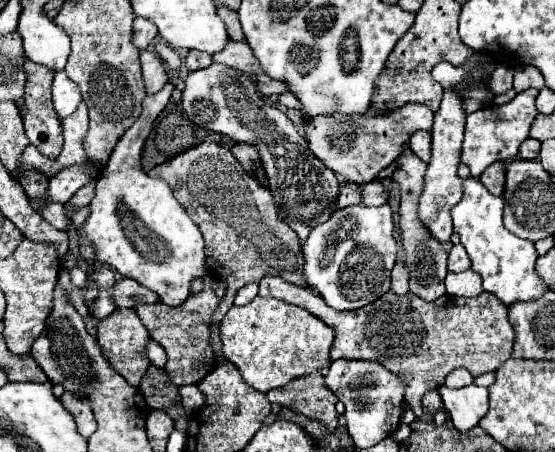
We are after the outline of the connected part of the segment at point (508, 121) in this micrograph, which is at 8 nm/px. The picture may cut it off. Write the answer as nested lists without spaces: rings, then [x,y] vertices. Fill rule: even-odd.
[[[527,89],[503,106],[489,106],[467,116],[461,162],[469,166],[471,174],[483,174],[493,162],[509,162],[519,152],[519,146],[529,138],[529,128],[538,114],[535,99],[538,91]]]

